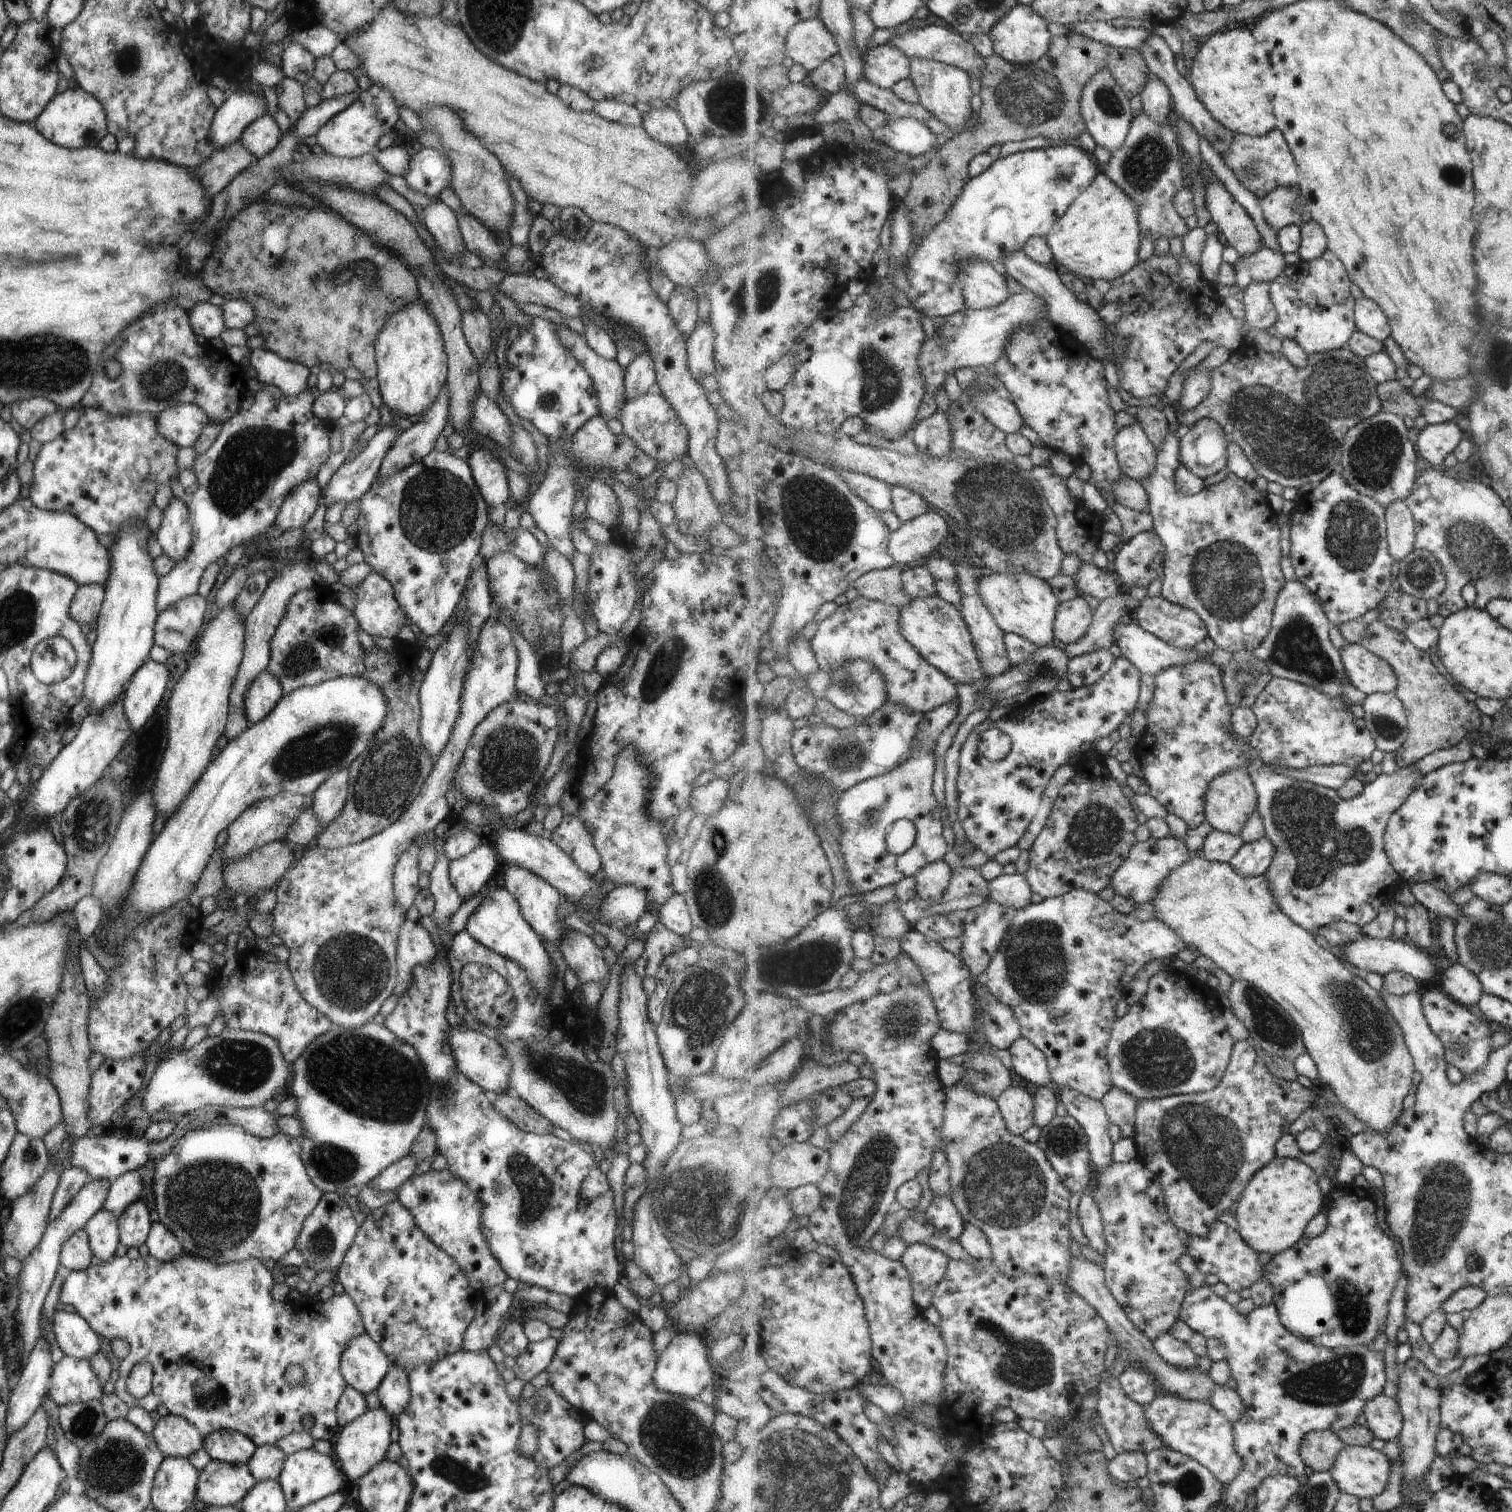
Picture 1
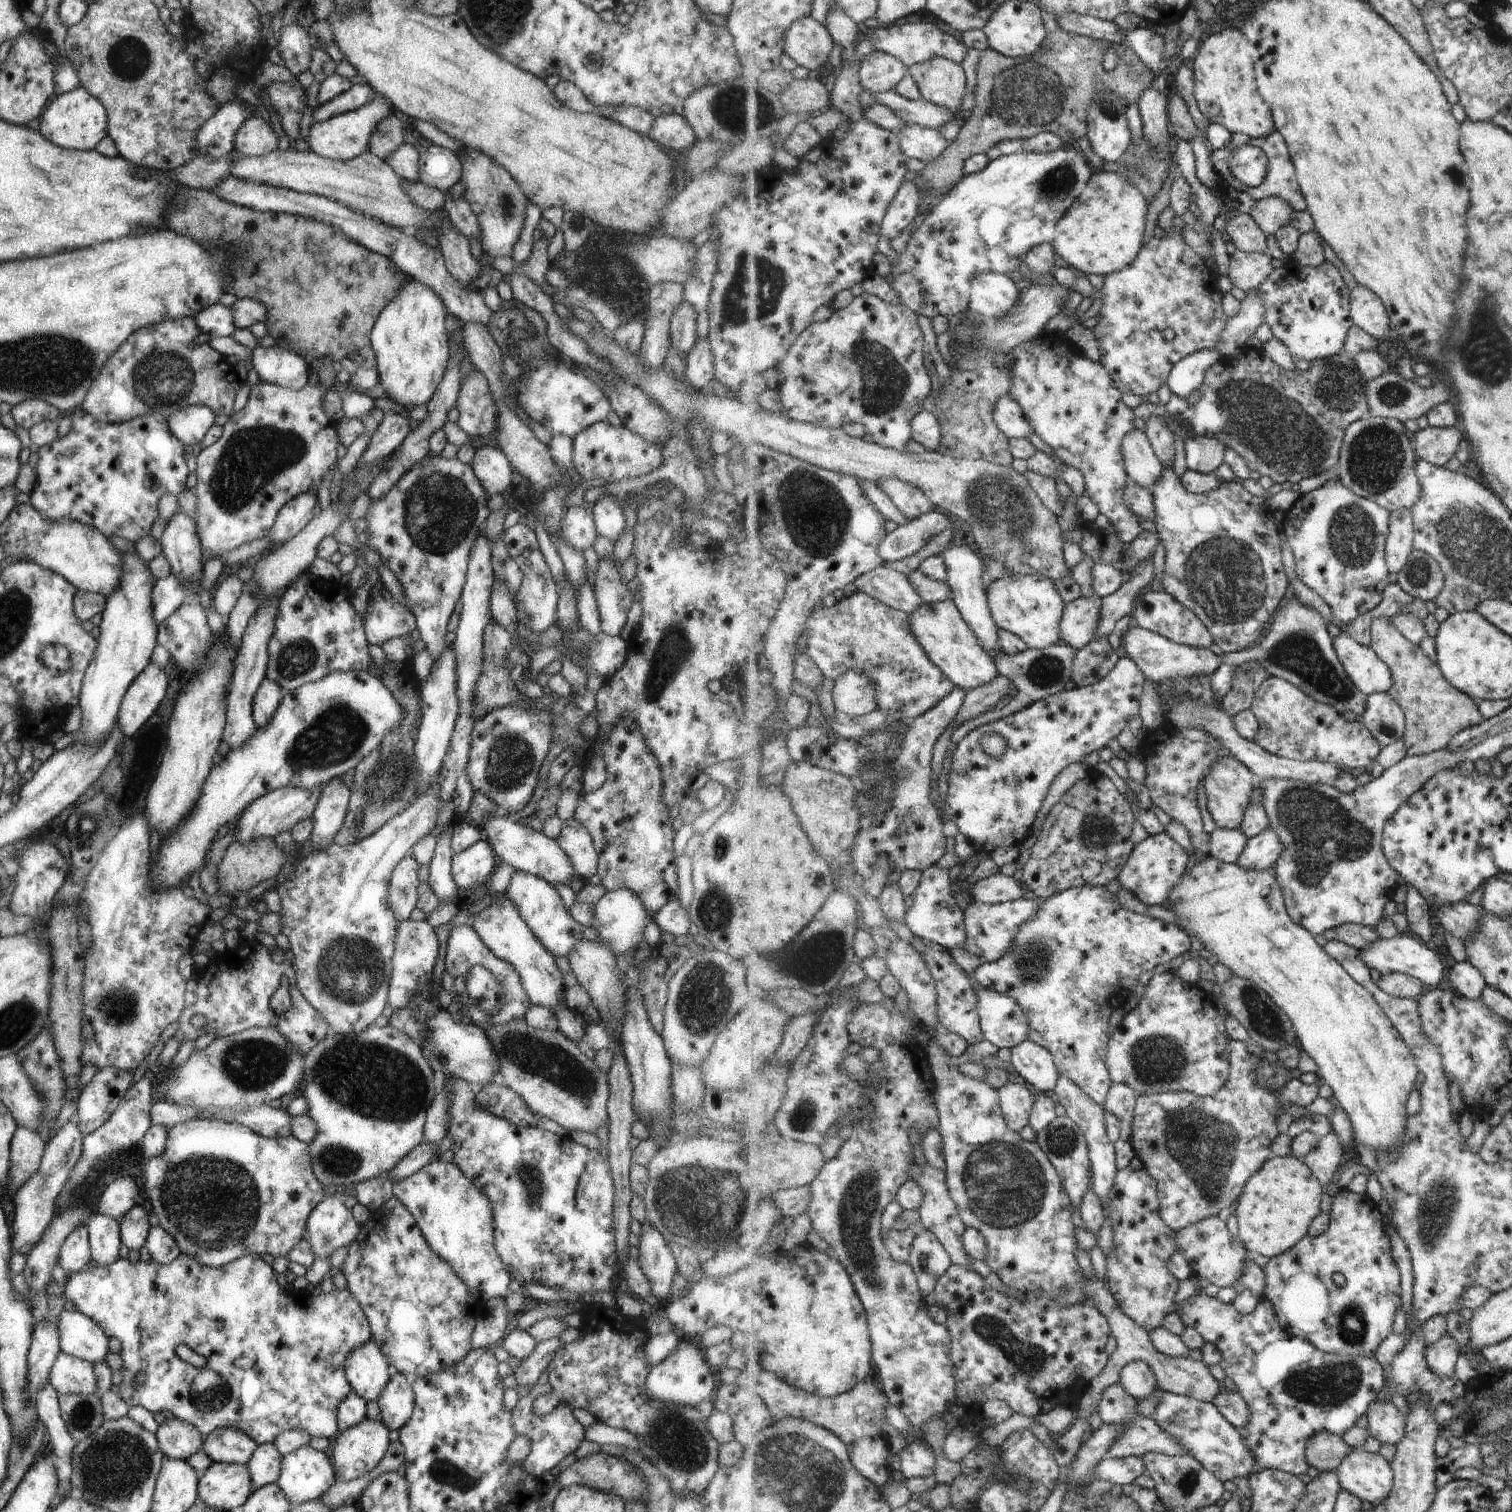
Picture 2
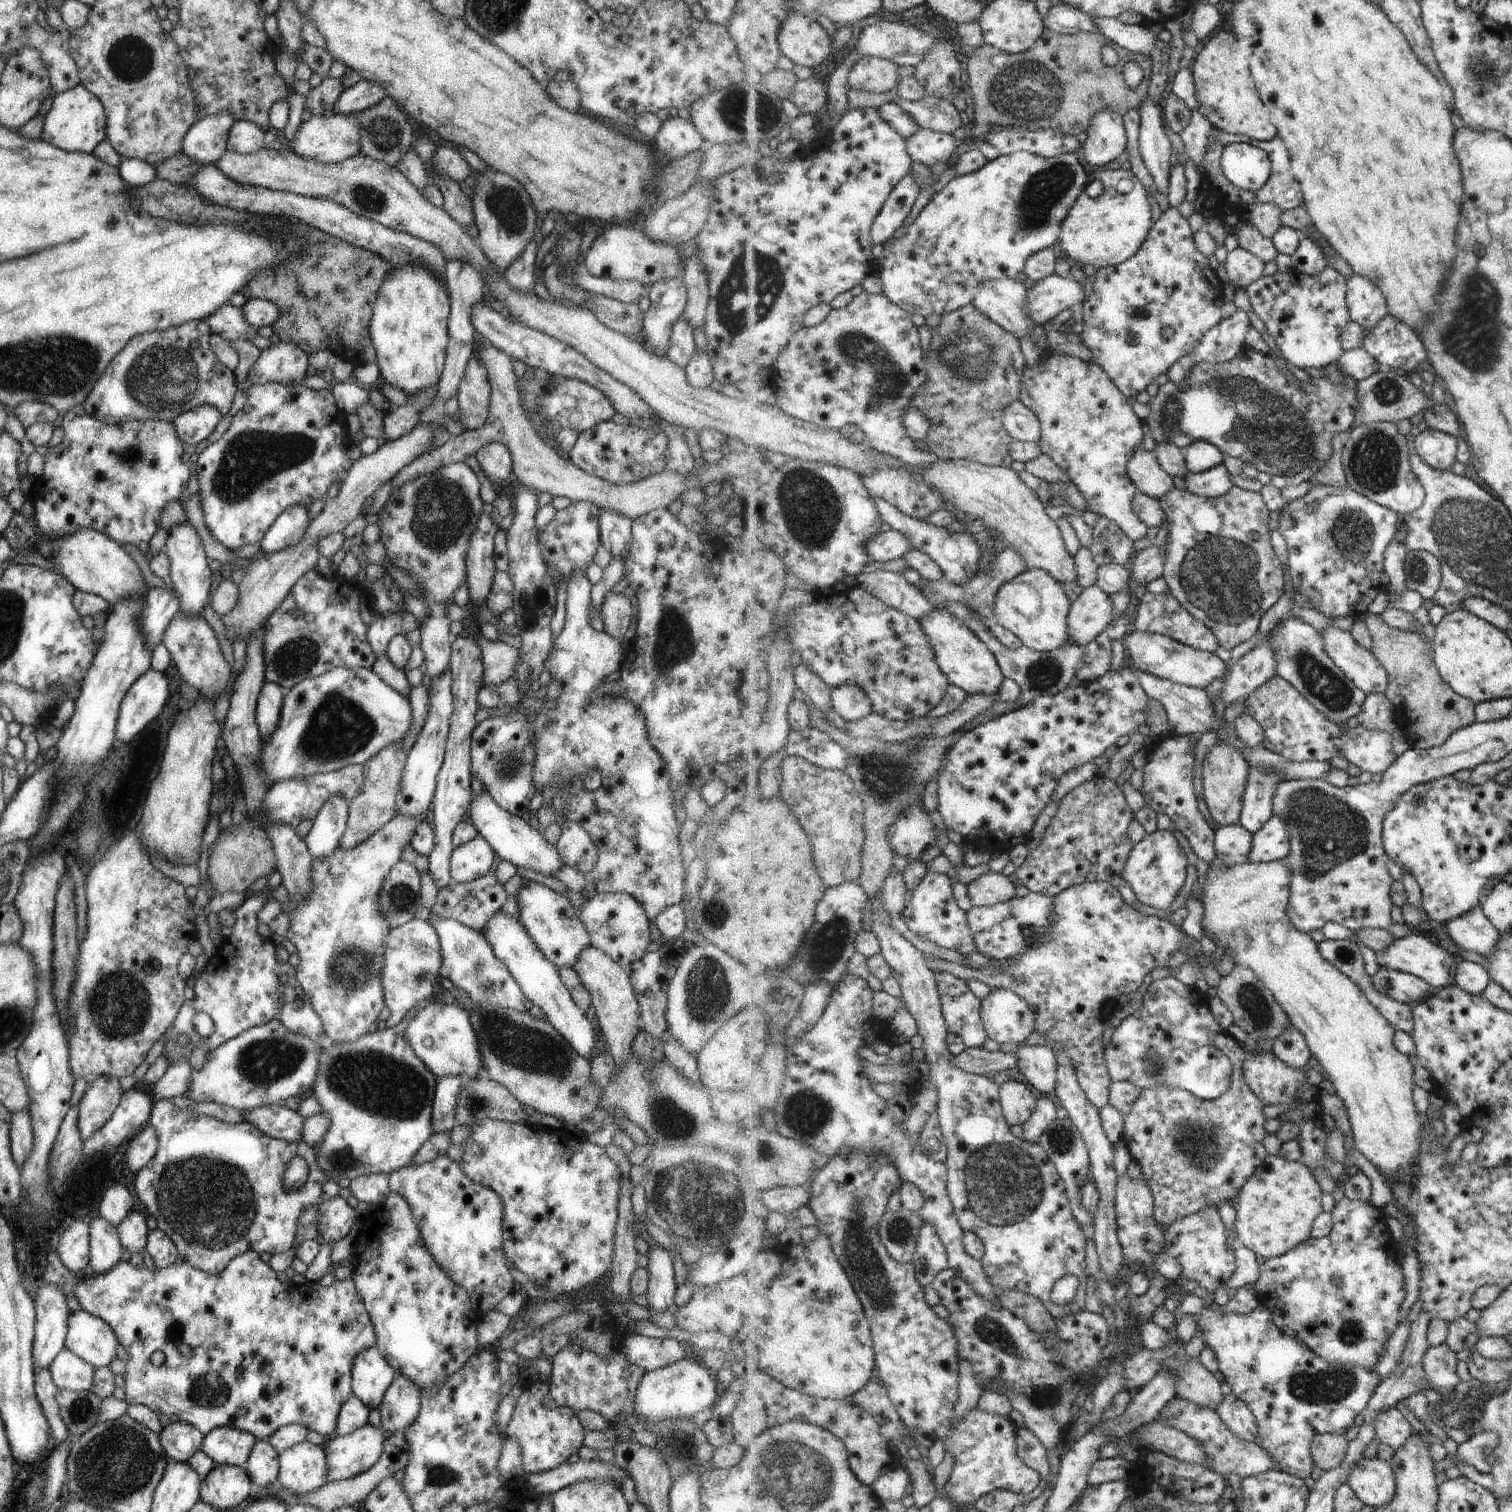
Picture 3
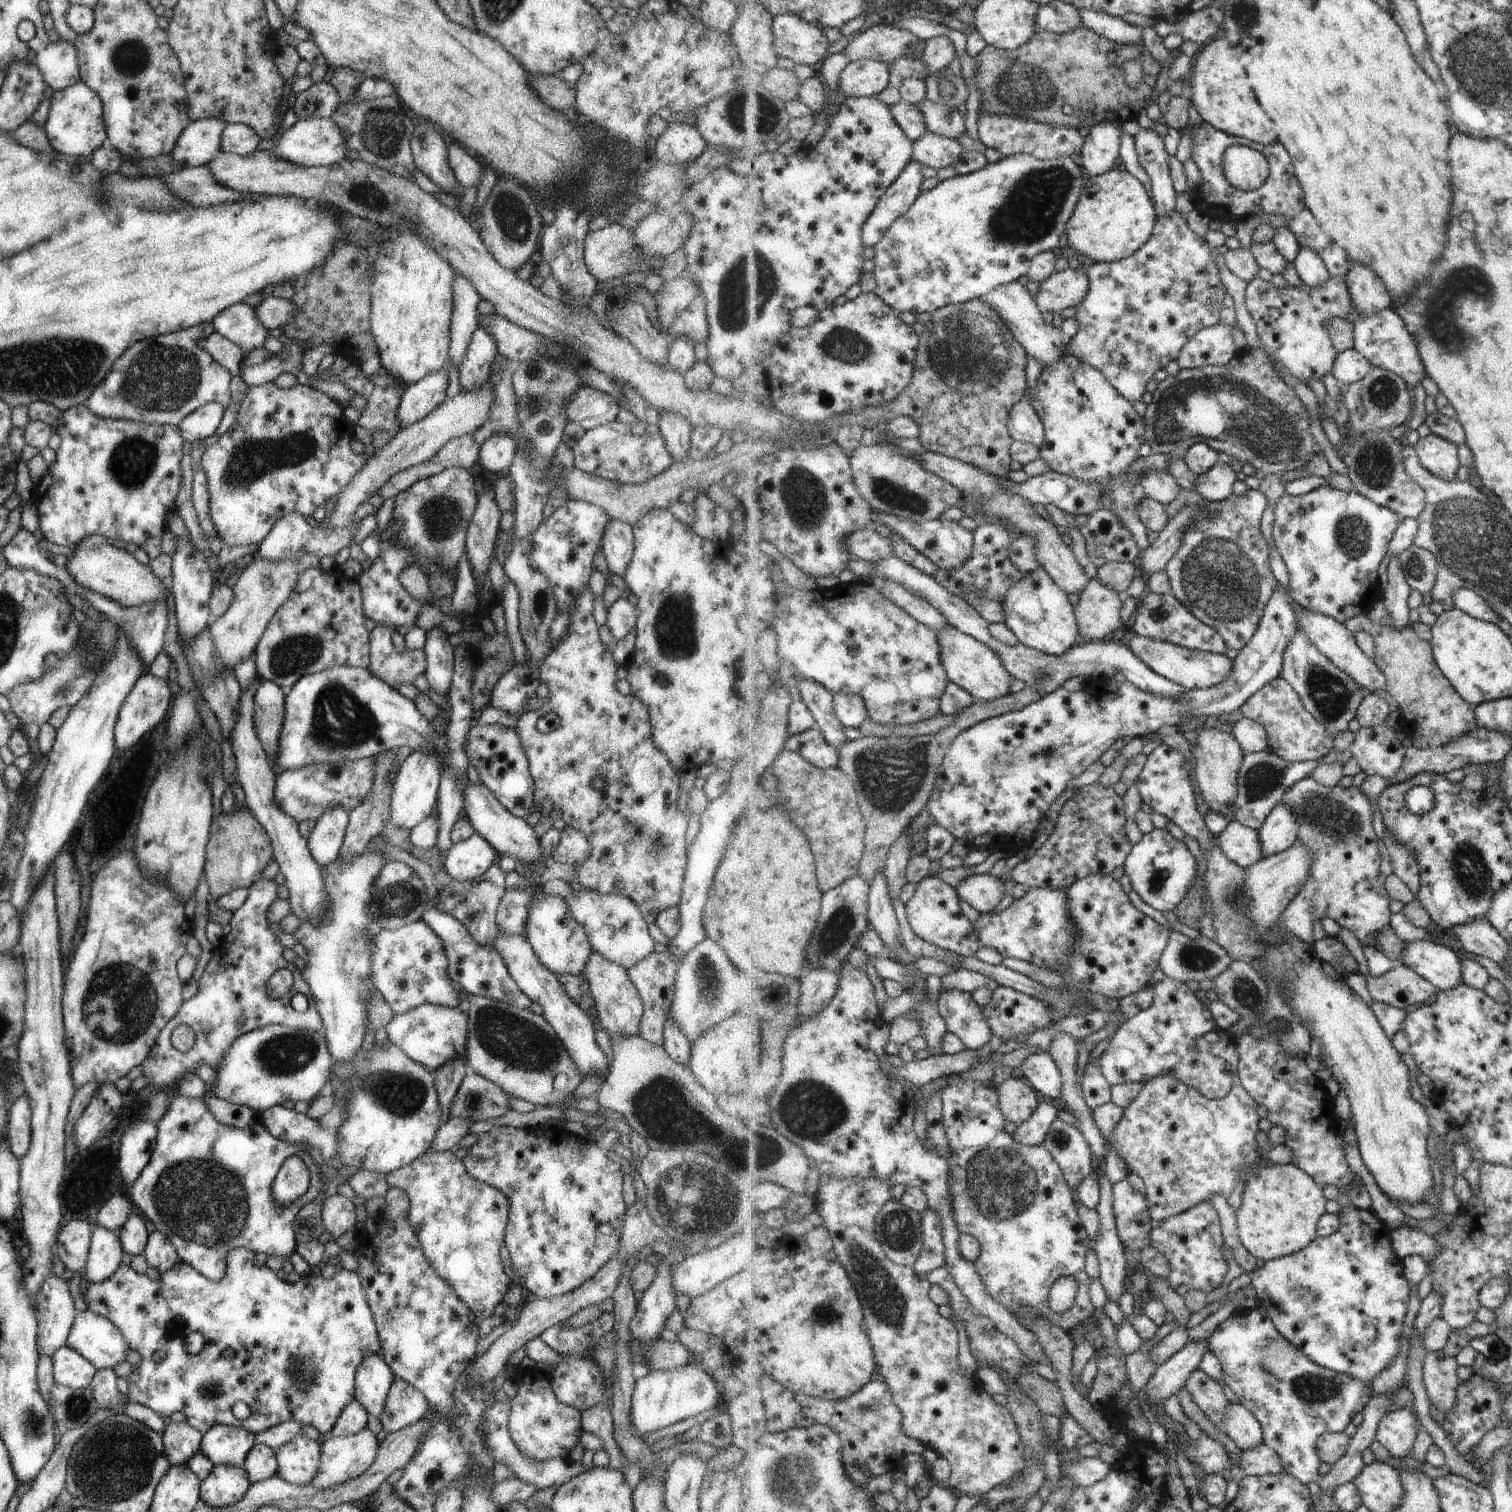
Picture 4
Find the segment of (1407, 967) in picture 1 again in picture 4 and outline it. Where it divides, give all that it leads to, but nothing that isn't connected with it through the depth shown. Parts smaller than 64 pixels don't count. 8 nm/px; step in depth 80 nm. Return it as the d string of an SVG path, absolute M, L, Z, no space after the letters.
M1409 941L1395 965L1412 968L1439 991L1455 988L1462 983L1462 960L1451 948L1435 942Z

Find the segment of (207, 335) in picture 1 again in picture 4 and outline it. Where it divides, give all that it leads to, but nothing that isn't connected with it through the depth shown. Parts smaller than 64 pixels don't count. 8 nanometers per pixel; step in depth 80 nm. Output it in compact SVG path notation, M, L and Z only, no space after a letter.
M241 302L220 310L210 322L217 334L239 346L242 352L261 347L269 336L268 330L255 318L254 308Z

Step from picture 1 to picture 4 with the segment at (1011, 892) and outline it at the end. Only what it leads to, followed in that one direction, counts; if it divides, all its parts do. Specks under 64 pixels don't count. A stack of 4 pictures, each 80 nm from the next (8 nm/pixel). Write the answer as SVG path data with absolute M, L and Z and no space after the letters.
M986 873L969 877L956 890L979 913L988 913L1003 902L1005 892L1010 893L1010 883L1004 875Z

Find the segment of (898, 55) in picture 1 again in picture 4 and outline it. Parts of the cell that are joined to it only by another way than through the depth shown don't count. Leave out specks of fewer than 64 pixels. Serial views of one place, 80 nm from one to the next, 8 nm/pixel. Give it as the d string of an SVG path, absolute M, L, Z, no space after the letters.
M873 59L856 60L847 64L839 79L845 97L875 97L889 86L889 65Z

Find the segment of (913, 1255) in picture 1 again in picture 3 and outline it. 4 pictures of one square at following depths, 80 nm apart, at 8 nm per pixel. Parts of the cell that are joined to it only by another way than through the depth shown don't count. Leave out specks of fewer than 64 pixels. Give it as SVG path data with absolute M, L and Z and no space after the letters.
M924 1223L920 1230L913 1262L917 1280L923 1288L931 1287L937 1275L950 1267L947 1249L935 1226Z

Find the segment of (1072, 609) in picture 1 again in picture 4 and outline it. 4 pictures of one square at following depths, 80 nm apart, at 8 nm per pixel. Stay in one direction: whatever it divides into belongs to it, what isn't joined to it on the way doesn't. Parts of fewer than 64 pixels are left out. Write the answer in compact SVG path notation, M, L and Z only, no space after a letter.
M1092 580L1076 604L1076 617L1083 642L1101 640L1122 626L1123 594L1099 580Z

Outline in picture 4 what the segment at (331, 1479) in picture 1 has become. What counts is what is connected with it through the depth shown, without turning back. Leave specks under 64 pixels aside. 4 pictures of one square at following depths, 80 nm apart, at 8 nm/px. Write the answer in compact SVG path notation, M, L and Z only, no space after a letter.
M296 1436L275 1450L277 1472L285 1482L307 1485L315 1476L320 1461L320 1443Z

